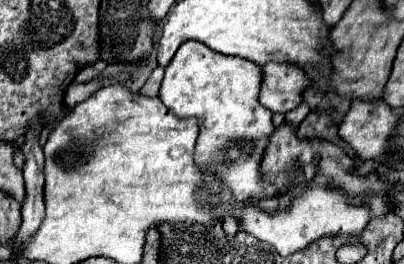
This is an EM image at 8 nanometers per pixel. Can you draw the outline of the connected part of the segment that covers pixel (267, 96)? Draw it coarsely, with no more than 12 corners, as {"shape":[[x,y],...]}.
{"shape":[[262,65],[258,101],[272,113],[302,103],[308,77],[296,65]]}

